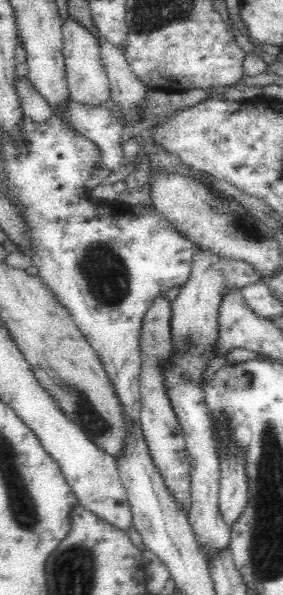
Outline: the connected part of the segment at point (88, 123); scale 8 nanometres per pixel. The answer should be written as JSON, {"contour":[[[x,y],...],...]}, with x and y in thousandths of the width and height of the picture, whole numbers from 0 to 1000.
{"contour":[[[247,168],[233,202],[346,245],[357,277],[392,292],[442,282],[452,274],[435,267],[435,210],[399,197],[382,180],[322,180]]]}

